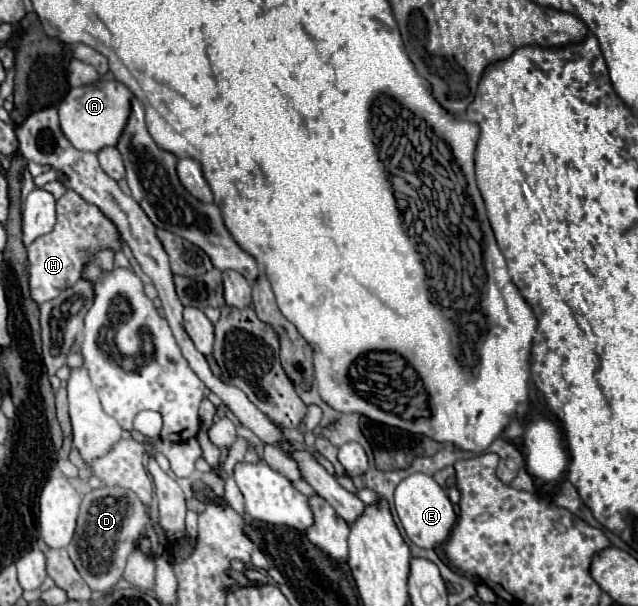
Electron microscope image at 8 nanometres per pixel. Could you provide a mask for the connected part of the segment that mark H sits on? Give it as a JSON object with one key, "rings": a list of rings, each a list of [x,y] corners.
{"rings":[[[67,190],[63,198],[57,200],[57,224],[53,232],[37,238],[27,248],[27,270],[29,270],[29,290],[37,304],[57,298],[63,290],[73,286],[81,278],[81,270],[89,258],[95,258],[97,250],[111,246],[119,250],[119,234],[113,222],[97,210],[97,206],[85,202],[73,190]]]}

